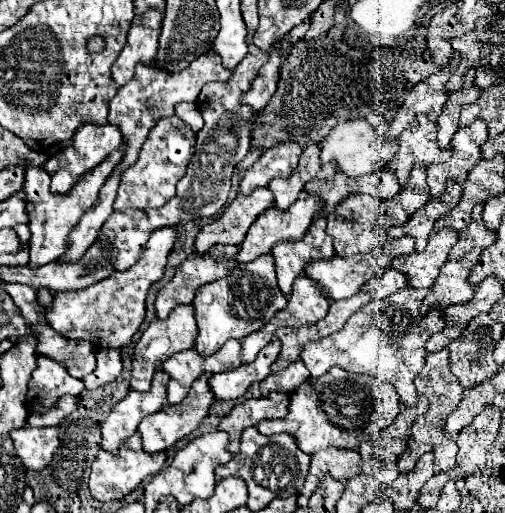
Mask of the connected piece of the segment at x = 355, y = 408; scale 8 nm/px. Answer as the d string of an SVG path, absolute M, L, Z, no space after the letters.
M332 367L326 375L308 379L304 385L300 385L300 389L296 389L296 393L292 393L288 417L276 421L260 421L256 429L268 437L276 433L290 433L304 453L314 455L324 447L358 449L362 443L390 427L398 413L400 401L392 385L382 385L374 377Z

